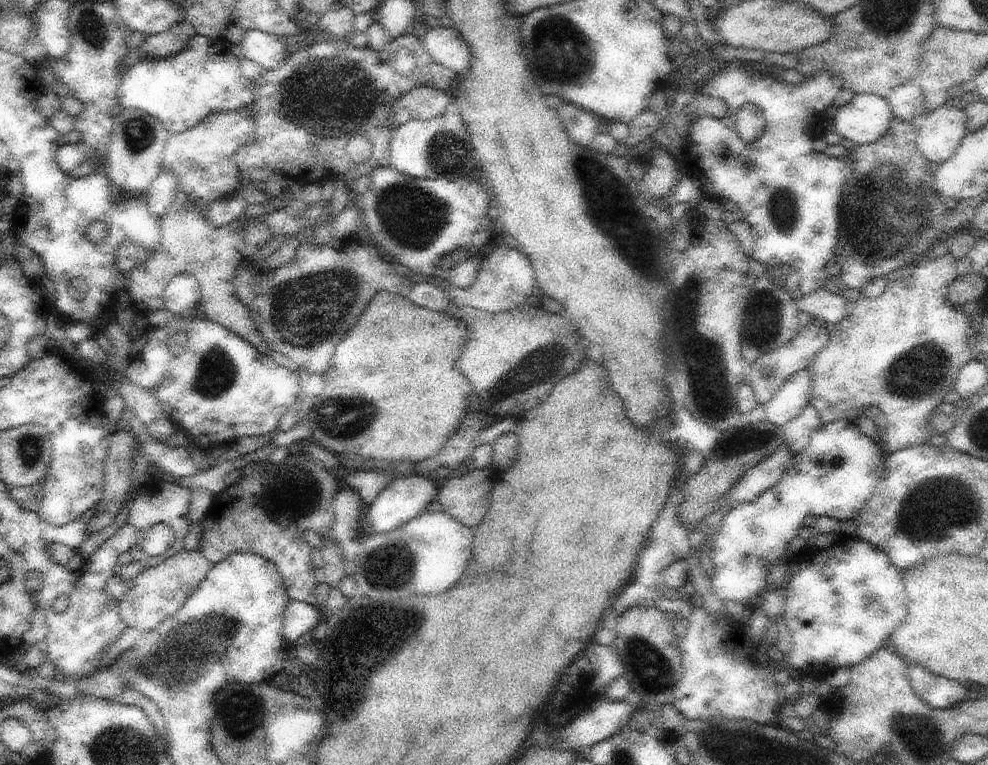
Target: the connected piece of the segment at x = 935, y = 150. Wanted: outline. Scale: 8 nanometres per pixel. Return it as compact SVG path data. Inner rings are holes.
M952 103L923 113L912 124L919 129L918 149L933 167L950 159L969 134L965 110L954 107Z

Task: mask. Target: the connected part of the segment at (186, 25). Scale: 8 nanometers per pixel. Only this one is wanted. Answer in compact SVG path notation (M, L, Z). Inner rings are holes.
M184 21L172 26L169 30L150 35L138 47L130 48L127 56L122 60L121 70L124 75L141 59L168 59L181 52L195 36L195 29L190 22Z

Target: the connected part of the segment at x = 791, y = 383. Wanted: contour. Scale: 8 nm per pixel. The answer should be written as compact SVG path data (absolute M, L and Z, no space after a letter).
M808 369L800 370L792 374L784 385L772 398L770 404L766 404L770 414L766 416L774 425L784 427L788 422L797 418L804 408L808 406L811 398L813 381Z

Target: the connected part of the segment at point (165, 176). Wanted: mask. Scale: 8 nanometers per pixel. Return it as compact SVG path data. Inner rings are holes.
M163 166L159 176L153 181L148 196L149 208L154 216L162 220L174 203L177 192L176 176Z

